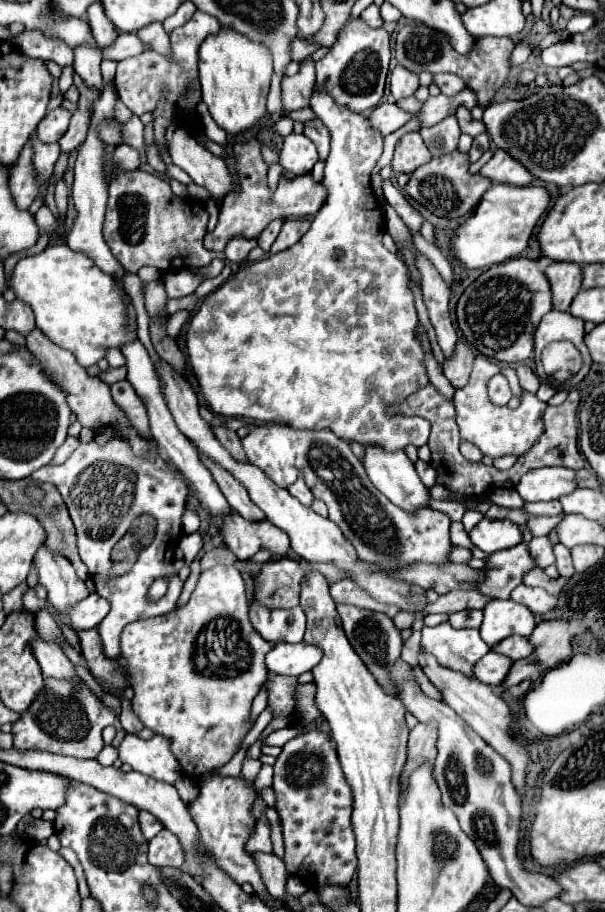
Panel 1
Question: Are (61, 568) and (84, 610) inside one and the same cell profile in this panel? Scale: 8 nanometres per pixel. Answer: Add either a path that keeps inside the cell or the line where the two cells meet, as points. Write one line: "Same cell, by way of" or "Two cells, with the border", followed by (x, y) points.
Two cells, with the border (49, 601), (51, 602), (51, 605), (54, 605), (57, 609), (67, 610), (68, 606), (74, 605), (76, 602), (86, 599), (90, 594)

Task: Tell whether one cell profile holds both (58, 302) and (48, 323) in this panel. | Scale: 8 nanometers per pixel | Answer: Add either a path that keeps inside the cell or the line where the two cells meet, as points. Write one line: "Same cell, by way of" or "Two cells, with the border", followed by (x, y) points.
Same cell, by way of (53, 324)

